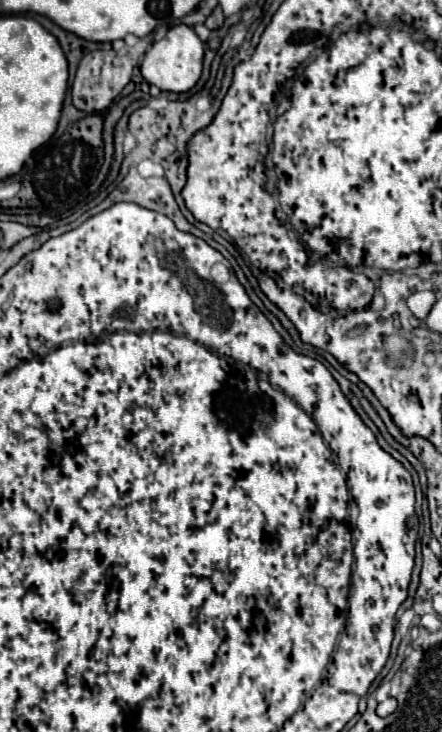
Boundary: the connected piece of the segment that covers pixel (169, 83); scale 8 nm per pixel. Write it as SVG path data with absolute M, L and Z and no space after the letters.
M176 25L168 29L168 33L152 45L152 49L146 53L144 63L140 67L142 77L156 85L160 91L172 91L172 93L186 93L190 91L200 75L202 75L202 61L204 61L204 43L188 25Z

